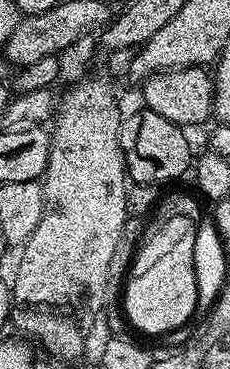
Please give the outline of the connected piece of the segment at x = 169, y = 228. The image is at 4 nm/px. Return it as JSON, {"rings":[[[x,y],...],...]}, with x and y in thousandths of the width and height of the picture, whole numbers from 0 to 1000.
{"rings":[[[748,591],[748,602],[713,602],[665,631],[652,661],[617,672],[617,686],[583,705],[583,734],[548,759],[548,856],[617,900],[652,911],[687,911],[700,900],[739,900],[787,878],[822,873],[848,854],[857,829],[852,740],[839,732],[839,669],[857,623],[848,599],[817,591]]]}

